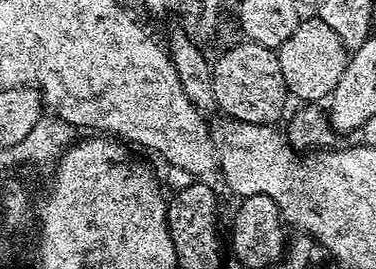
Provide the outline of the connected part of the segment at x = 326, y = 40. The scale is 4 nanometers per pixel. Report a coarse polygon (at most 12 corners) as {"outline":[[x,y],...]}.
{"outline":[[318,16],[277,53],[288,95],[330,99],[349,57]]}

